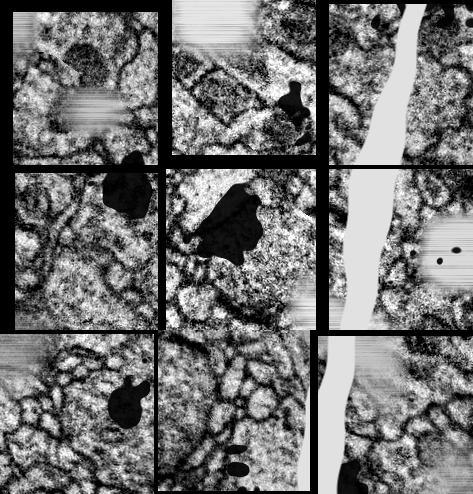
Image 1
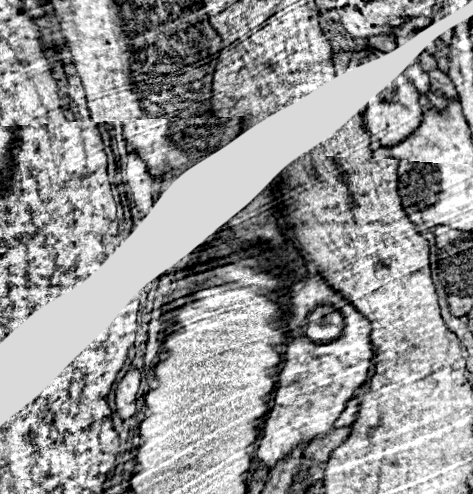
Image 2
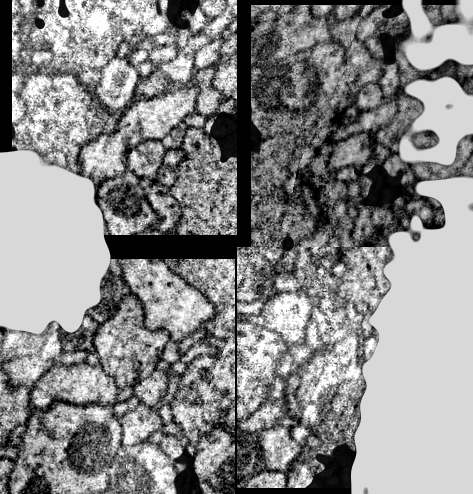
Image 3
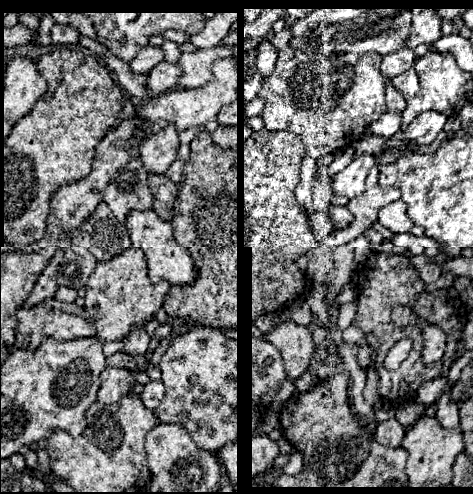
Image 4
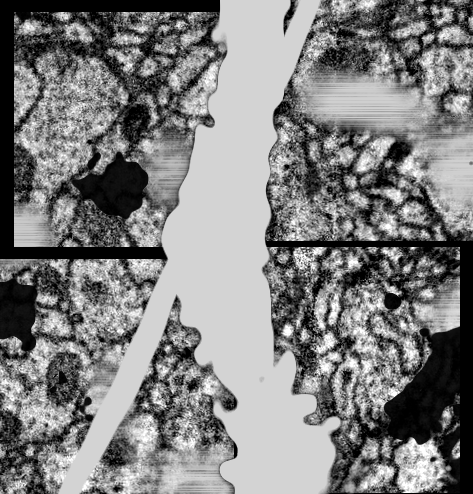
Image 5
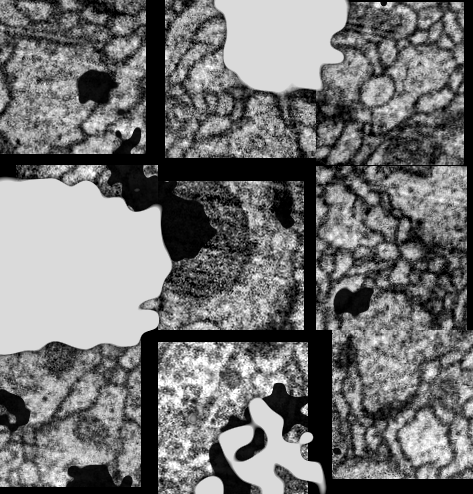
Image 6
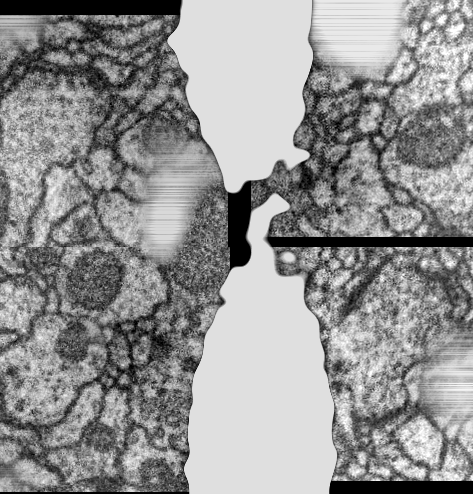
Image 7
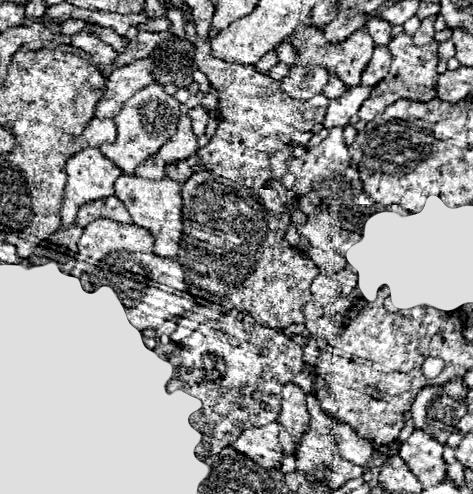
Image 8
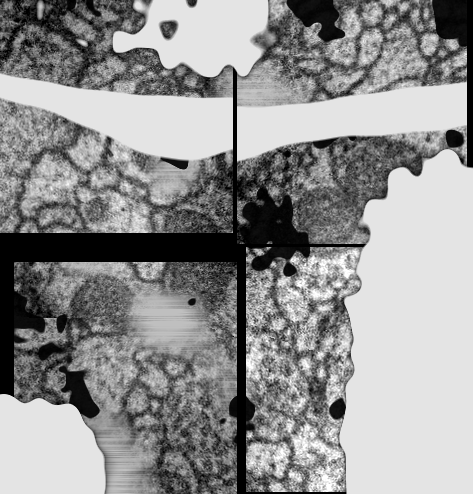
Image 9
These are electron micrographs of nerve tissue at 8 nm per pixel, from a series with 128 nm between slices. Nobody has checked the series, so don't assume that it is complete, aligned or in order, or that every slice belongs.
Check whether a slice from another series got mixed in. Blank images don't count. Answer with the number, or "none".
2

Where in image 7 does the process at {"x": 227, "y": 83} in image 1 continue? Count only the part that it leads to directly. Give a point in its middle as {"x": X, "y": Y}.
{"x": 83, "y": 225}

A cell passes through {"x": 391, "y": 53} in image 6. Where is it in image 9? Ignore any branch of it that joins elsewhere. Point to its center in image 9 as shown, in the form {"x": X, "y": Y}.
{"x": 372, "y": 11}

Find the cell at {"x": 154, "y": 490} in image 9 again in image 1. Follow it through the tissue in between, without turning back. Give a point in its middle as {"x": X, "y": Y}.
{"x": 39, "y": 193}

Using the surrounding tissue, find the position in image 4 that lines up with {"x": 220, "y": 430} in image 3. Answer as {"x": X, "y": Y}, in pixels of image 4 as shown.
{"x": 187, "y": 422}

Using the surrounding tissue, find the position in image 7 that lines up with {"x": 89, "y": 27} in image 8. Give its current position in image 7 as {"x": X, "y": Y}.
{"x": 96, "y": 46}

